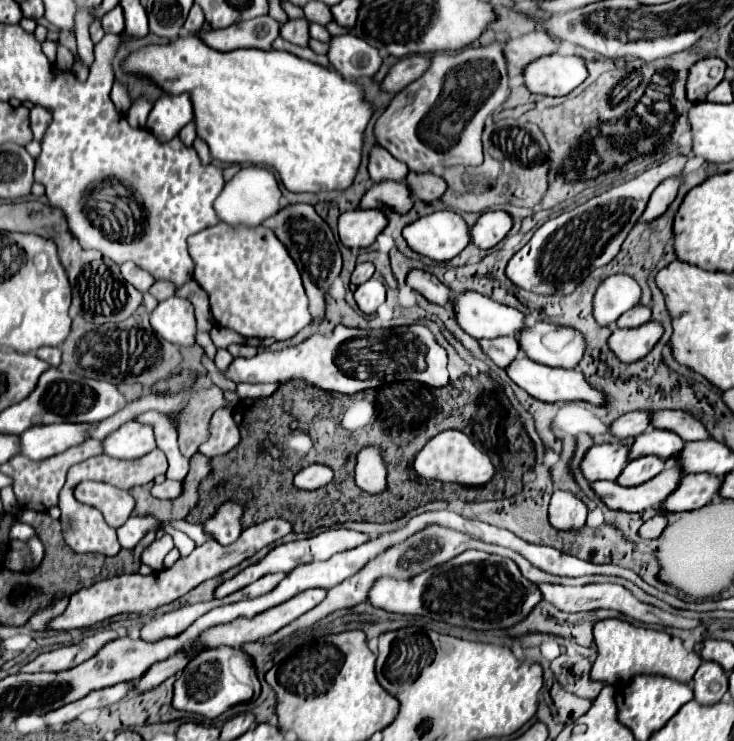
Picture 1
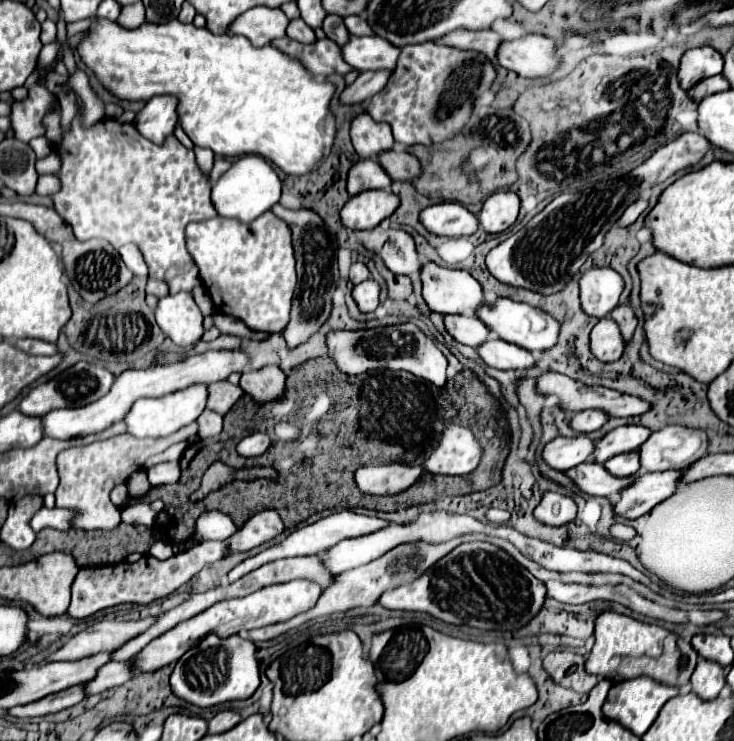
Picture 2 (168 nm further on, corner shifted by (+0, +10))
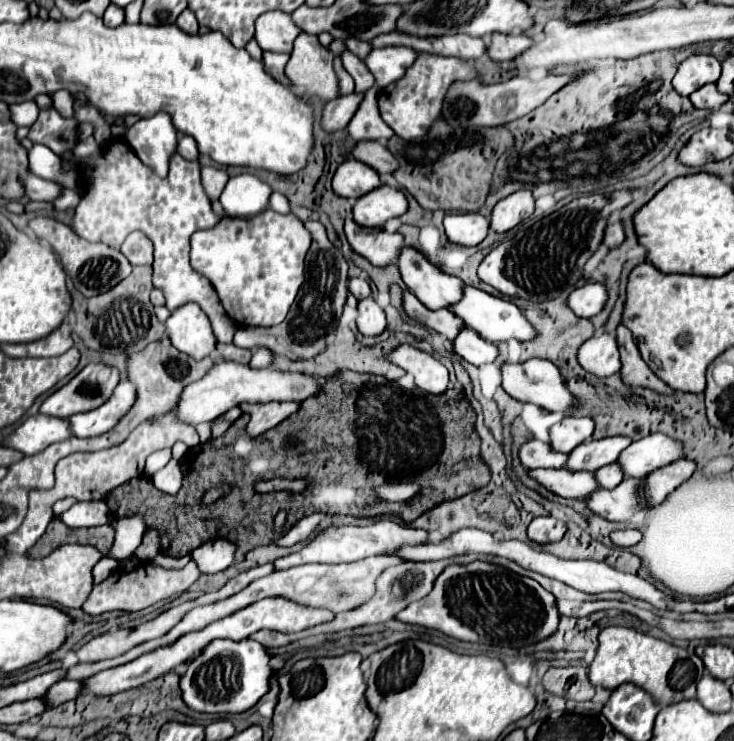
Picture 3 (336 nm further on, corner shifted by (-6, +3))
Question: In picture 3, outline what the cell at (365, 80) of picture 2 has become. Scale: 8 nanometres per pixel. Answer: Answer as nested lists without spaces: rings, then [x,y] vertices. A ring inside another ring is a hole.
[[[350,93],[336,97],[326,103],[324,107],[324,117],[322,117],[322,127],[328,131],[338,131],[346,129],[354,113],[358,111],[358,105],[362,103],[364,93]]]

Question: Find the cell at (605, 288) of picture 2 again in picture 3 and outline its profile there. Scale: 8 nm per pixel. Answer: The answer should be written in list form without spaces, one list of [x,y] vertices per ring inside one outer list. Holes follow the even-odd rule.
[[[586,283],[570,293],[568,305],[578,317],[598,315],[608,301],[608,287],[604,283]]]

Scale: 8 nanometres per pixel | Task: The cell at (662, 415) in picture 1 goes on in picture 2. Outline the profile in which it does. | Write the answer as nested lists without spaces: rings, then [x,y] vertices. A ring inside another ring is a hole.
[[[548,370],[548,372],[544,372],[542,376],[536,378],[536,392],[544,398],[554,396],[558,400],[558,406],[562,410],[568,410],[568,412],[574,412],[574,410],[582,412],[582,410],[588,410],[588,408],[596,408],[596,410],[604,410],[610,416],[638,416],[638,414],[644,414],[650,408],[648,402],[644,402],[642,398],[622,394],[618,390],[610,390],[610,388],[604,388],[604,386],[586,386],[586,384],[574,382],[572,378],[560,374],[560,372],[554,372],[554,370]]]

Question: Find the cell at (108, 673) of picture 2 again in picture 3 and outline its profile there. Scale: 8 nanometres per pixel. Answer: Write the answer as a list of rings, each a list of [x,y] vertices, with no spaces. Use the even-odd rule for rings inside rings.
[[[60,681],[58,685],[54,685],[54,689],[50,689],[50,693],[46,693],[46,701],[50,701],[50,705],[62,705],[66,701],[74,701],[84,693],[86,685],[82,681]]]

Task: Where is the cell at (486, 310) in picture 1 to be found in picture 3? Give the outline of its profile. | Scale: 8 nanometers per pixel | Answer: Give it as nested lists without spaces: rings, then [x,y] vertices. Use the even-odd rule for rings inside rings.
[[[410,247],[402,249],[398,267],[408,289],[412,289],[428,309],[450,309],[462,299],[462,279],[442,273],[420,251]]]

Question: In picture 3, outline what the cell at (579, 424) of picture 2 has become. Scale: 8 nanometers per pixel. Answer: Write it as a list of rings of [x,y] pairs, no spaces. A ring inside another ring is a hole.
[[[564,417],[556,425],[550,427],[550,447],[560,453],[570,453],[580,443],[588,441],[594,433],[594,421],[590,417]]]

